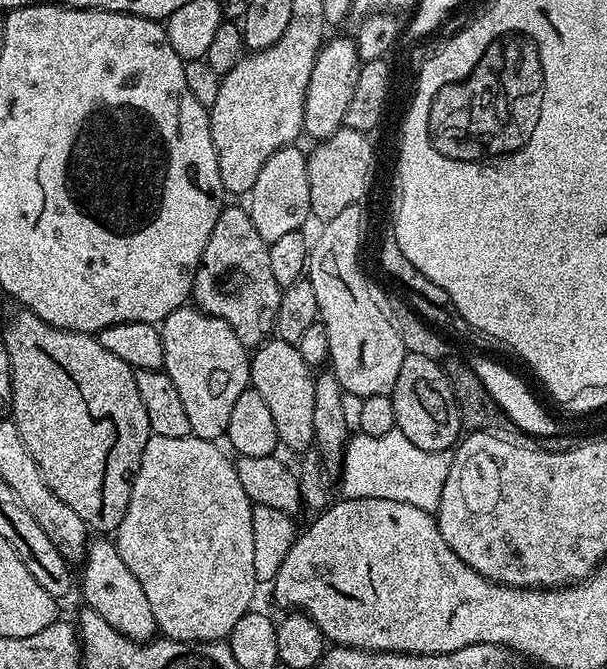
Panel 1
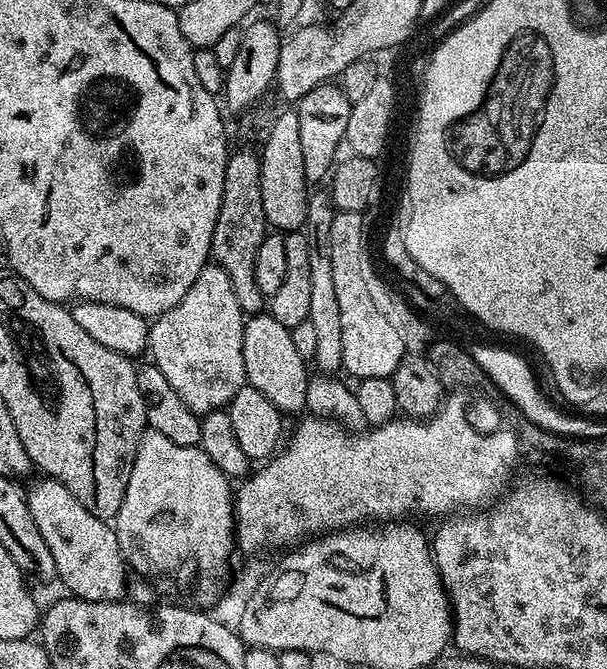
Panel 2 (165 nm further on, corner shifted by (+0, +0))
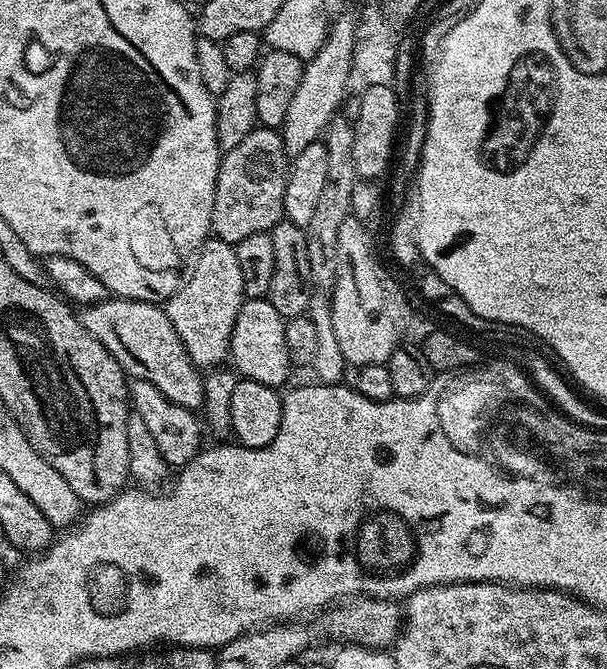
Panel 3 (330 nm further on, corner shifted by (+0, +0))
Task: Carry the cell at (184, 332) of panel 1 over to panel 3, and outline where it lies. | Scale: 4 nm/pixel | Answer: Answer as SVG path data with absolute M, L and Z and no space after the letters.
M209 238L191 261L192 273L166 301L166 311L186 354L200 370L221 367L230 356L230 338L238 310L246 299L235 247L225 240Z

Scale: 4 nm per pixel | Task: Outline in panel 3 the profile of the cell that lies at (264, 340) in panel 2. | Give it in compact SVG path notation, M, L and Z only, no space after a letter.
M265 298L263 300L245 299L238 310L234 330L230 338L230 364L243 379L262 382L262 386L279 389L280 384L287 385L288 371L294 365L286 354L285 317L274 310L274 306Z

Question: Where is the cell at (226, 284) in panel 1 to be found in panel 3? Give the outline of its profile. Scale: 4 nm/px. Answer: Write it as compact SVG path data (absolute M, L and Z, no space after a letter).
M257 126L234 150L220 158L218 182L214 190L212 232L215 239L230 245L259 232L271 232L278 221L284 219L284 195L289 161L284 154L284 139L274 128Z

